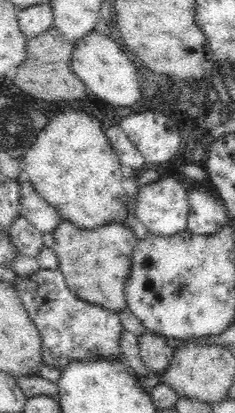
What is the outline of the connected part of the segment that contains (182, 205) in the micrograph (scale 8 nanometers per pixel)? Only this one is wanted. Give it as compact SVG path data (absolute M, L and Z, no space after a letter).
M161 177L159 181L149 183L145 179L145 185L140 189L136 198L136 222L141 222L149 232L155 235L171 236L185 231L190 213L188 202L188 184L180 181L178 177Z

